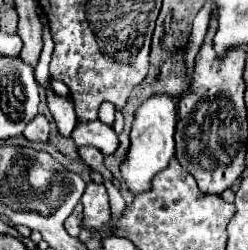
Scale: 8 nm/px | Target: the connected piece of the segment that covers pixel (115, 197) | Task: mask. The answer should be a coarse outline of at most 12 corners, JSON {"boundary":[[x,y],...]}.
{"boundary":[[109,180],[102,183],[108,189],[112,217],[120,219],[126,203],[120,191]]}

